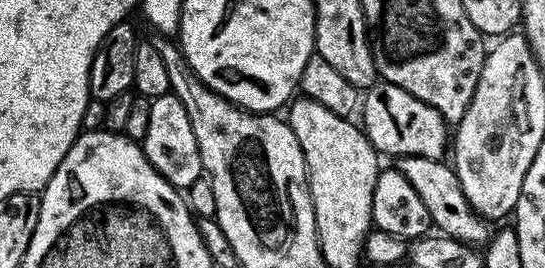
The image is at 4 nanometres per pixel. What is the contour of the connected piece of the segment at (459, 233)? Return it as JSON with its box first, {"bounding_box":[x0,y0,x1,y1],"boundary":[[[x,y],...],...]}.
{"bounding_box":[397,156,488,246],"boundary":[[[405,156],[398,161],[397,167],[401,174],[405,174],[405,178],[409,178],[409,183],[413,186],[413,190],[417,190],[421,202],[425,202],[425,210],[429,210],[432,225],[442,235],[452,236],[454,240],[460,240],[472,246],[483,246],[488,243],[488,221],[472,212],[461,190],[461,182],[450,163],[424,156]]]}

